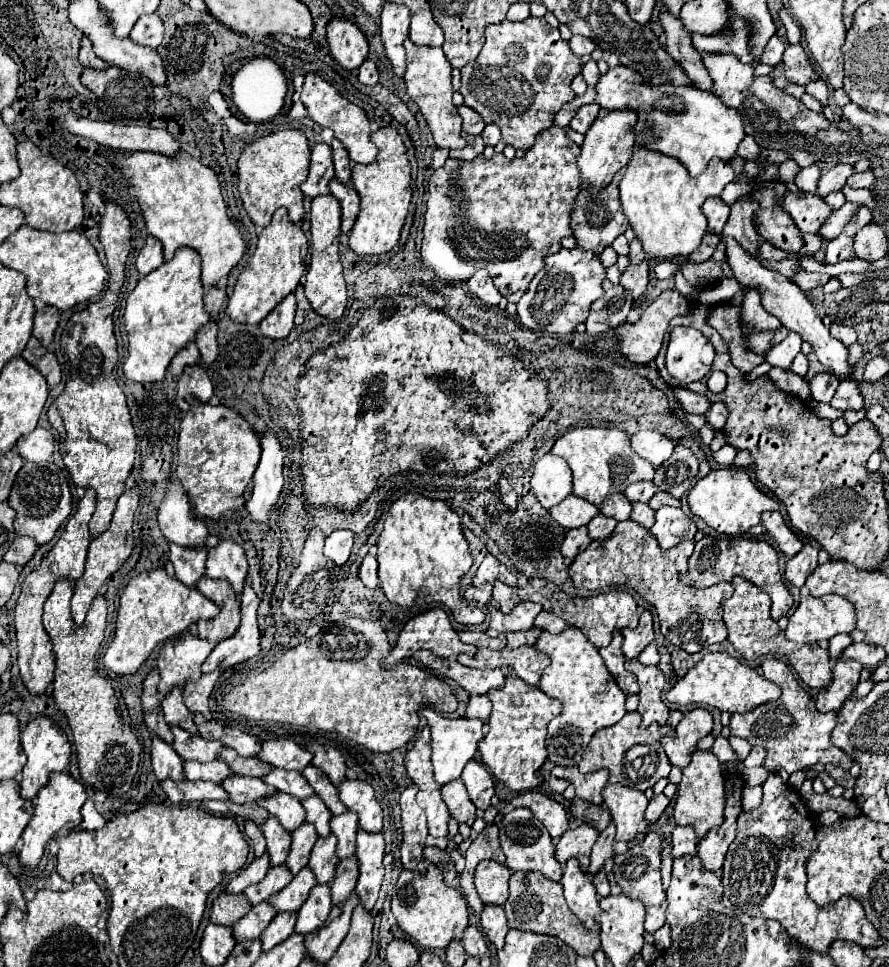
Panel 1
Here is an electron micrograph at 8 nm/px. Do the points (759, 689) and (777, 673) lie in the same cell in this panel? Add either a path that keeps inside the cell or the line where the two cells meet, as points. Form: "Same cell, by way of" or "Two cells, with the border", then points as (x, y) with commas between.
Two cells, with the border (731, 714), (747, 713), (752, 709), (758, 708), (760, 705), (772, 702), (780, 697), (782, 688), (779, 688), (778, 684), (768, 681), (759, 670)

